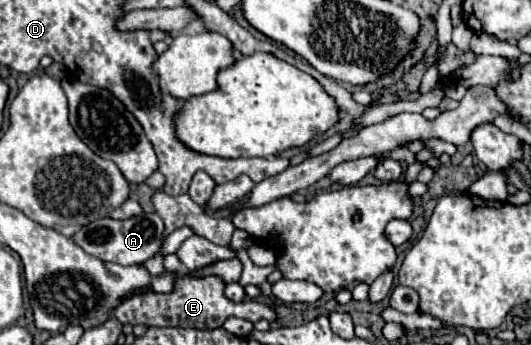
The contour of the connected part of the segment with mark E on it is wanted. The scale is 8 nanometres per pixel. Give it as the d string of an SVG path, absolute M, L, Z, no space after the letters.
M182 274L174 282L174 290L170 294L154 294L148 290L146 294L130 294L130 298L122 298L122 302L112 310L112 314L122 324L146 324L146 326L182 326L182 328L220 328L226 318L236 316L250 322L258 322L260 318L274 320L276 314L266 304L260 304L256 300L244 300L244 302L230 302L224 294L226 282L222 278L214 278L208 274L206 278L198 278L194 274Z

